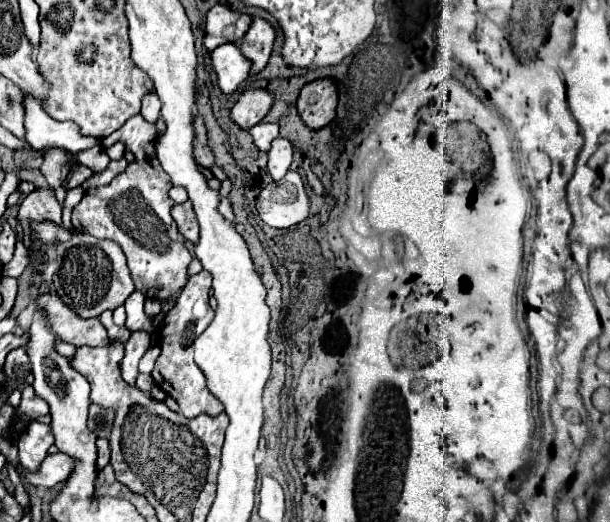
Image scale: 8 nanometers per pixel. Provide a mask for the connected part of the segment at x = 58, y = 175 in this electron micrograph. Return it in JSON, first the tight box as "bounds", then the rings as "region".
{"bounds":[41,149,73,189],"region":[[[57,149],[47,151],[43,157],[45,157],[45,161],[43,161],[43,165],[41,165],[41,171],[43,171],[43,175],[47,177],[49,187],[53,187],[53,189],[61,187],[63,181],[67,179],[69,169],[73,167],[71,157],[65,155],[63,151],[57,151]]]}

